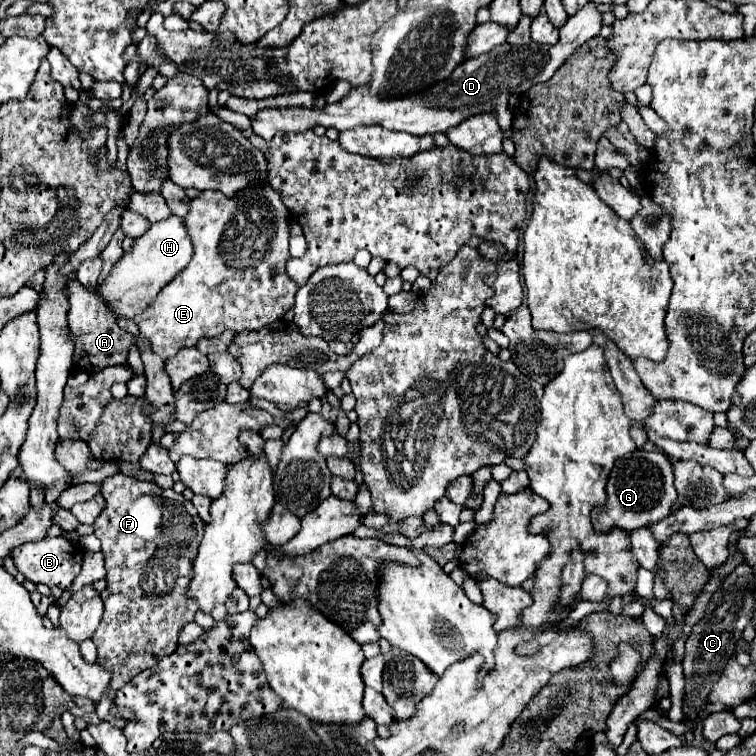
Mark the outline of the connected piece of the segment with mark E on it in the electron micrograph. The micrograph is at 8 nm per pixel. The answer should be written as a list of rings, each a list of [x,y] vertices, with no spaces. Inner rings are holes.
[[[264,184],[262,188],[248,188],[240,196],[226,198],[222,192],[204,190],[198,198],[190,202],[190,212],[186,214],[186,226],[194,238],[192,262],[166,284],[156,300],[138,316],[134,322],[142,338],[150,342],[150,350],[162,360],[168,360],[184,346],[194,346],[202,338],[214,338],[224,330],[258,330],[282,318],[282,314],[292,308],[298,284],[286,274],[288,254],[288,222],[290,212],[282,204],[278,192]]]

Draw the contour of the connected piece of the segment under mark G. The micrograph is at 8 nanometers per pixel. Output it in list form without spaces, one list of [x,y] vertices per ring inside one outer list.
[[[634,450],[626,458],[616,460],[608,484],[606,484],[606,504],[594,508],[592,524],[596,532],[610,532],[612,528],[636,530],[646,524],[654,524],[670,514],[676,500],[676,490],[672,484],[672,464],[664,452],[644,452]]]

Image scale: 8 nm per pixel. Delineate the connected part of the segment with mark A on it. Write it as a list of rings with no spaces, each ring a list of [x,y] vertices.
[[[72,278],[68,282],[66,292],[68,292],[68,326],[70,326],[70,330],[78,332],[78,336],[80,336],[76,350],[74,350],[74,366],[78,370],[92,374],[92,372],[98,372],[106,366],[124,364],[134,336],[124,332],[116,324],[116,318],[110,314],[106,304],[102,304],[102,298],[98,296],[98,292],[82,286],[78,282],[78,278]]]

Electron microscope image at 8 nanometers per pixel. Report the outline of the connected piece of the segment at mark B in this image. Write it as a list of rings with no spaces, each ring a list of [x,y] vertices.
[[[44,538],[40,542],[26,542],[18,548],[12,550],[12,560],[16,564],[16,568],[26,576],[26,580],[34,582],[34,584],[46,584],[50,588],[58,586],[62,590],[68,590],[74,582],[74,578],[80,572],[82,566],[82,548],[70,544],[64,538]]]

